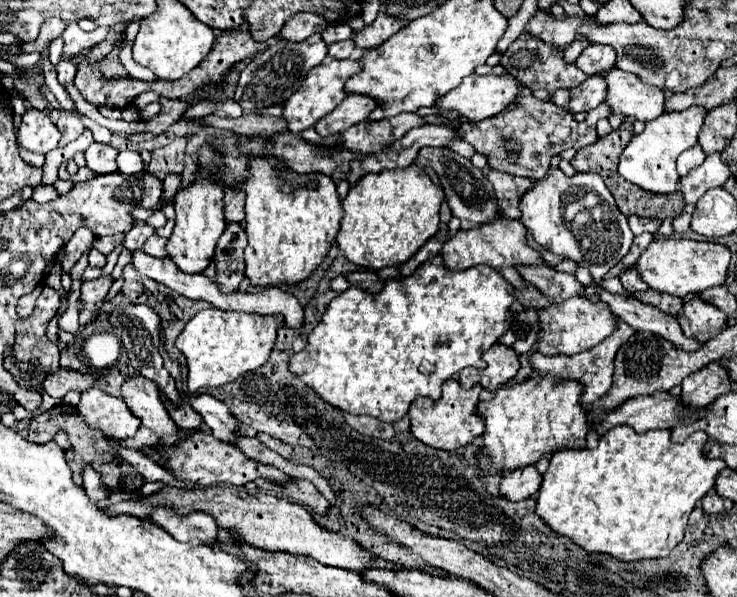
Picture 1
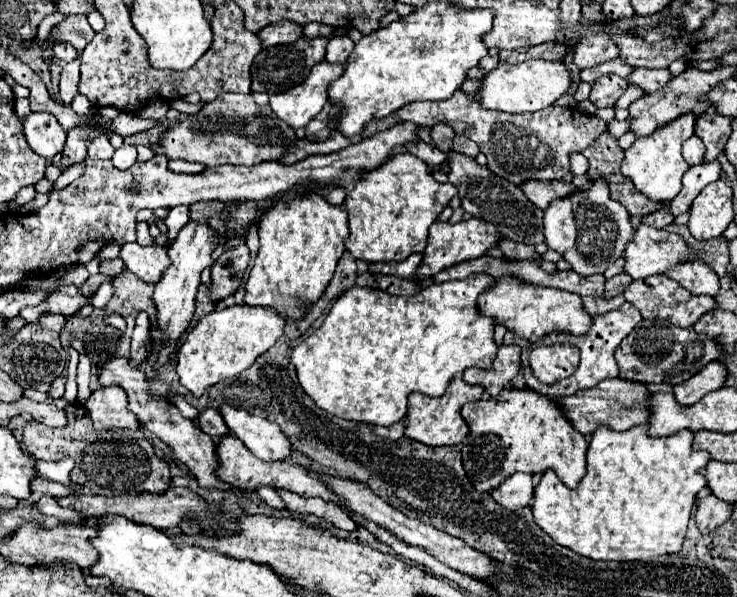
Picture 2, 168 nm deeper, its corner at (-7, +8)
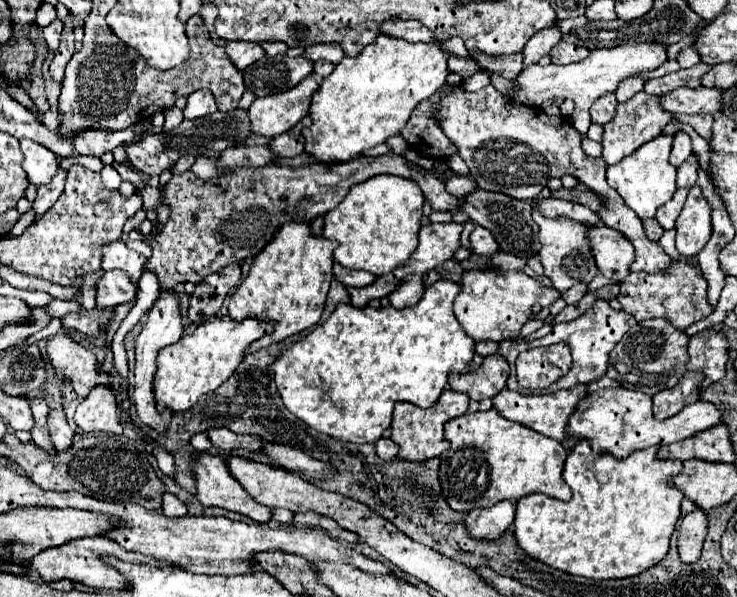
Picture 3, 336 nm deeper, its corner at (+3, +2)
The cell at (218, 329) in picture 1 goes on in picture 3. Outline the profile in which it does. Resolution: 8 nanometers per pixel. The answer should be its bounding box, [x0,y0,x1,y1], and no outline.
[154,320,272,412]

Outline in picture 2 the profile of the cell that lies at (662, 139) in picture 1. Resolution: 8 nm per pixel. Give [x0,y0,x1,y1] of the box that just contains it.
[622,112,696,202]

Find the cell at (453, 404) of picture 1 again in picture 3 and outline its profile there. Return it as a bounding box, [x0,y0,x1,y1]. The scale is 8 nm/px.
[392,390,468,462]

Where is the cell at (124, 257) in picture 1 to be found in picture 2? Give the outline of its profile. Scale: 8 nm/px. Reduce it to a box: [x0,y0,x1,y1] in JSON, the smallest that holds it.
[91,280,113,308]

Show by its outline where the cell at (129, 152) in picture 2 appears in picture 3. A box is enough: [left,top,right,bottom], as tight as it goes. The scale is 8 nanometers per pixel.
[102,166,122,190]

